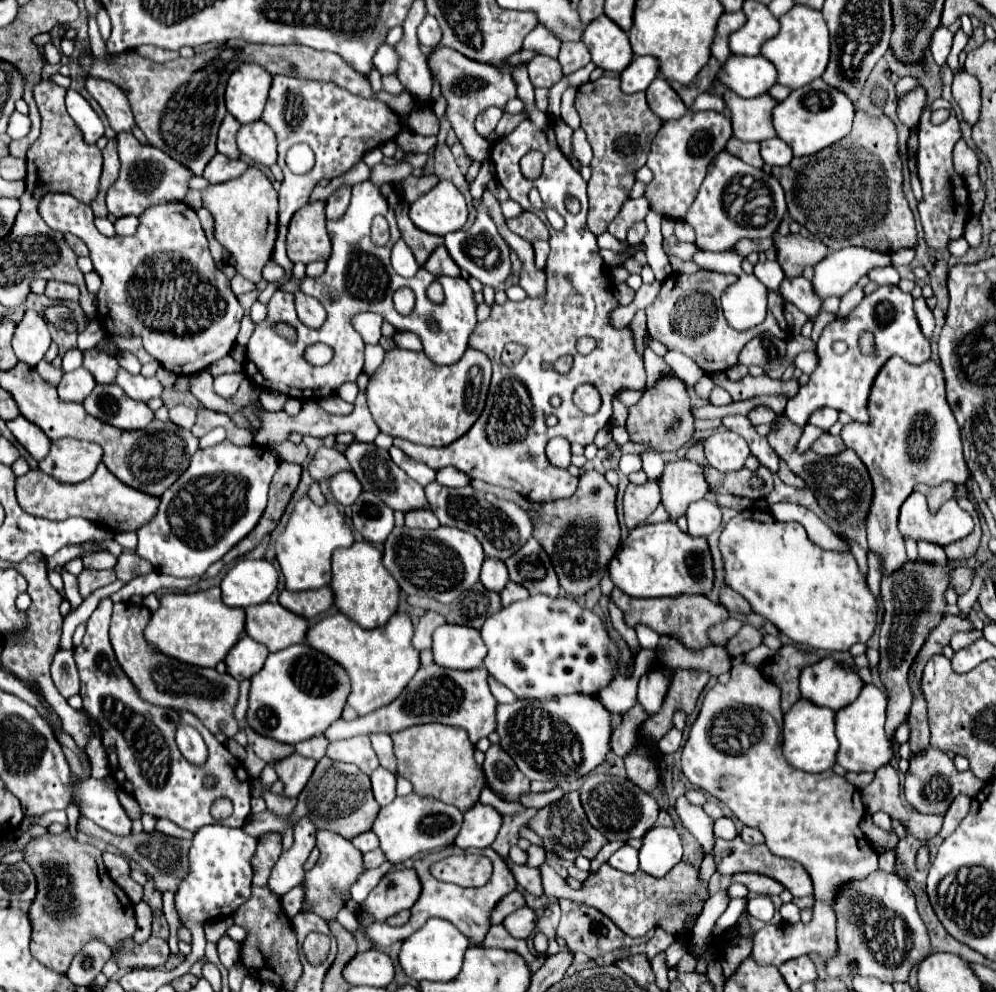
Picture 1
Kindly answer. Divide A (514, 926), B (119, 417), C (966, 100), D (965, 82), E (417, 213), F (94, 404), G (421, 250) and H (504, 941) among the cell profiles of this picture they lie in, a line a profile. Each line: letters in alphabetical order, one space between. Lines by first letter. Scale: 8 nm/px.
A
B F
C D
E
G
H

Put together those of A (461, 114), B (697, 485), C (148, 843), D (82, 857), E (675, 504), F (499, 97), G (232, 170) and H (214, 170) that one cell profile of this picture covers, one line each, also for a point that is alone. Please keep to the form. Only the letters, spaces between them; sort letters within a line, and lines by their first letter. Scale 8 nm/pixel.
A F
B E
C
D
G H

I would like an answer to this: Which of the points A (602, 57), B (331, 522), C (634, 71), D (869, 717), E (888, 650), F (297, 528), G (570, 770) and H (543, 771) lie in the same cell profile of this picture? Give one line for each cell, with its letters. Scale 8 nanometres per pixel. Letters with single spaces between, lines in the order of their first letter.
A
B F
C
D
E
G H

